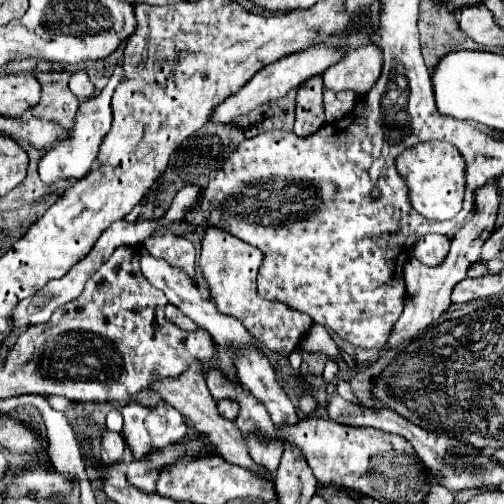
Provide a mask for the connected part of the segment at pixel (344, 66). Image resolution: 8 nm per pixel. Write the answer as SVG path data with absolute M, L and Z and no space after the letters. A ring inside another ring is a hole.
M368 45L368 47L360 47L360 49L352 49L346 53L346 57L342 61L338 61L336 65L328 67L324 71L324 87L332 89L332 91L354 91L354 93L366 93L372 89L372 85L378 81L382 73L382 53L378 47Z

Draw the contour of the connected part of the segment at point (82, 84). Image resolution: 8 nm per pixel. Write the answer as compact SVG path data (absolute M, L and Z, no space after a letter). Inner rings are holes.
M76 71L76 73L72 73L72 77L70 77L70 91L80 99L80 103L86 101L86 99L92 95L94 85L92 85L92 81L88 79L86 71Z

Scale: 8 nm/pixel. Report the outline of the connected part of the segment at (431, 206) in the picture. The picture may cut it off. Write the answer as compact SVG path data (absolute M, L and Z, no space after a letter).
M446 141L418 143L406 149L396 159L396 169L402 175L402 179L406 179L408 183L412 207L426 219L434 219L434 221L446 221L460 213L464 201L464 185L466 185L464 167L466 161L462 153L458 153L458 149L454 149L454 145Z

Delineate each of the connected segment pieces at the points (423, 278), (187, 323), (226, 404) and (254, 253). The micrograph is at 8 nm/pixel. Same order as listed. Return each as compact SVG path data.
M494 181L486 183L484 187L480 187L476 191L476 205L478 205L476 215L472 217L472 221L464 223L458 229L458 235L452 241L450 253L442 261L442 265L428 267L428 265L422 265L416 259L410 259L406 263L406 267L404 267L404 281L406 281L406 291L408 291L408 299L410 301L406 301L404 313L400 315L400 319L394 325L394 333L392 333L390 341L388 341L388 349L390 347L398 347L402 341L406 341L410 337L416 337L424 327L428 327L428 323L432 323L434 319L440 319L442 313L446 313L448 307L450 307L450 293L452 293L454 285L458 281L462 281L466 277L468 267L474 265L480 259L480 249L482 249L484 241L494 231L494 221L496 221L498 205L500 205L500 189L496 187Z
M170 303L166 305L166 317L168 317L172 323L176 323L180 329L186 329L186 331L194 331L194 329L198 329L196 323L190 321L182 311L178 311L176 305L170 305Z
M218 401L218 411L220 411L226 419L234 421L234 419L238 417L238 403L236 403L236 401Z
M210 227L202 239L200 253L200 269L204 279L208 281L208 291L218 311L224 315L232 315L242 321L242 325L270 351L288 357L304 339L304 335L312 327L312 319L306 313L298 313L280 303L270 303L258 297L256 293L256 273L262 263L260 249L236 239L224 229Z

